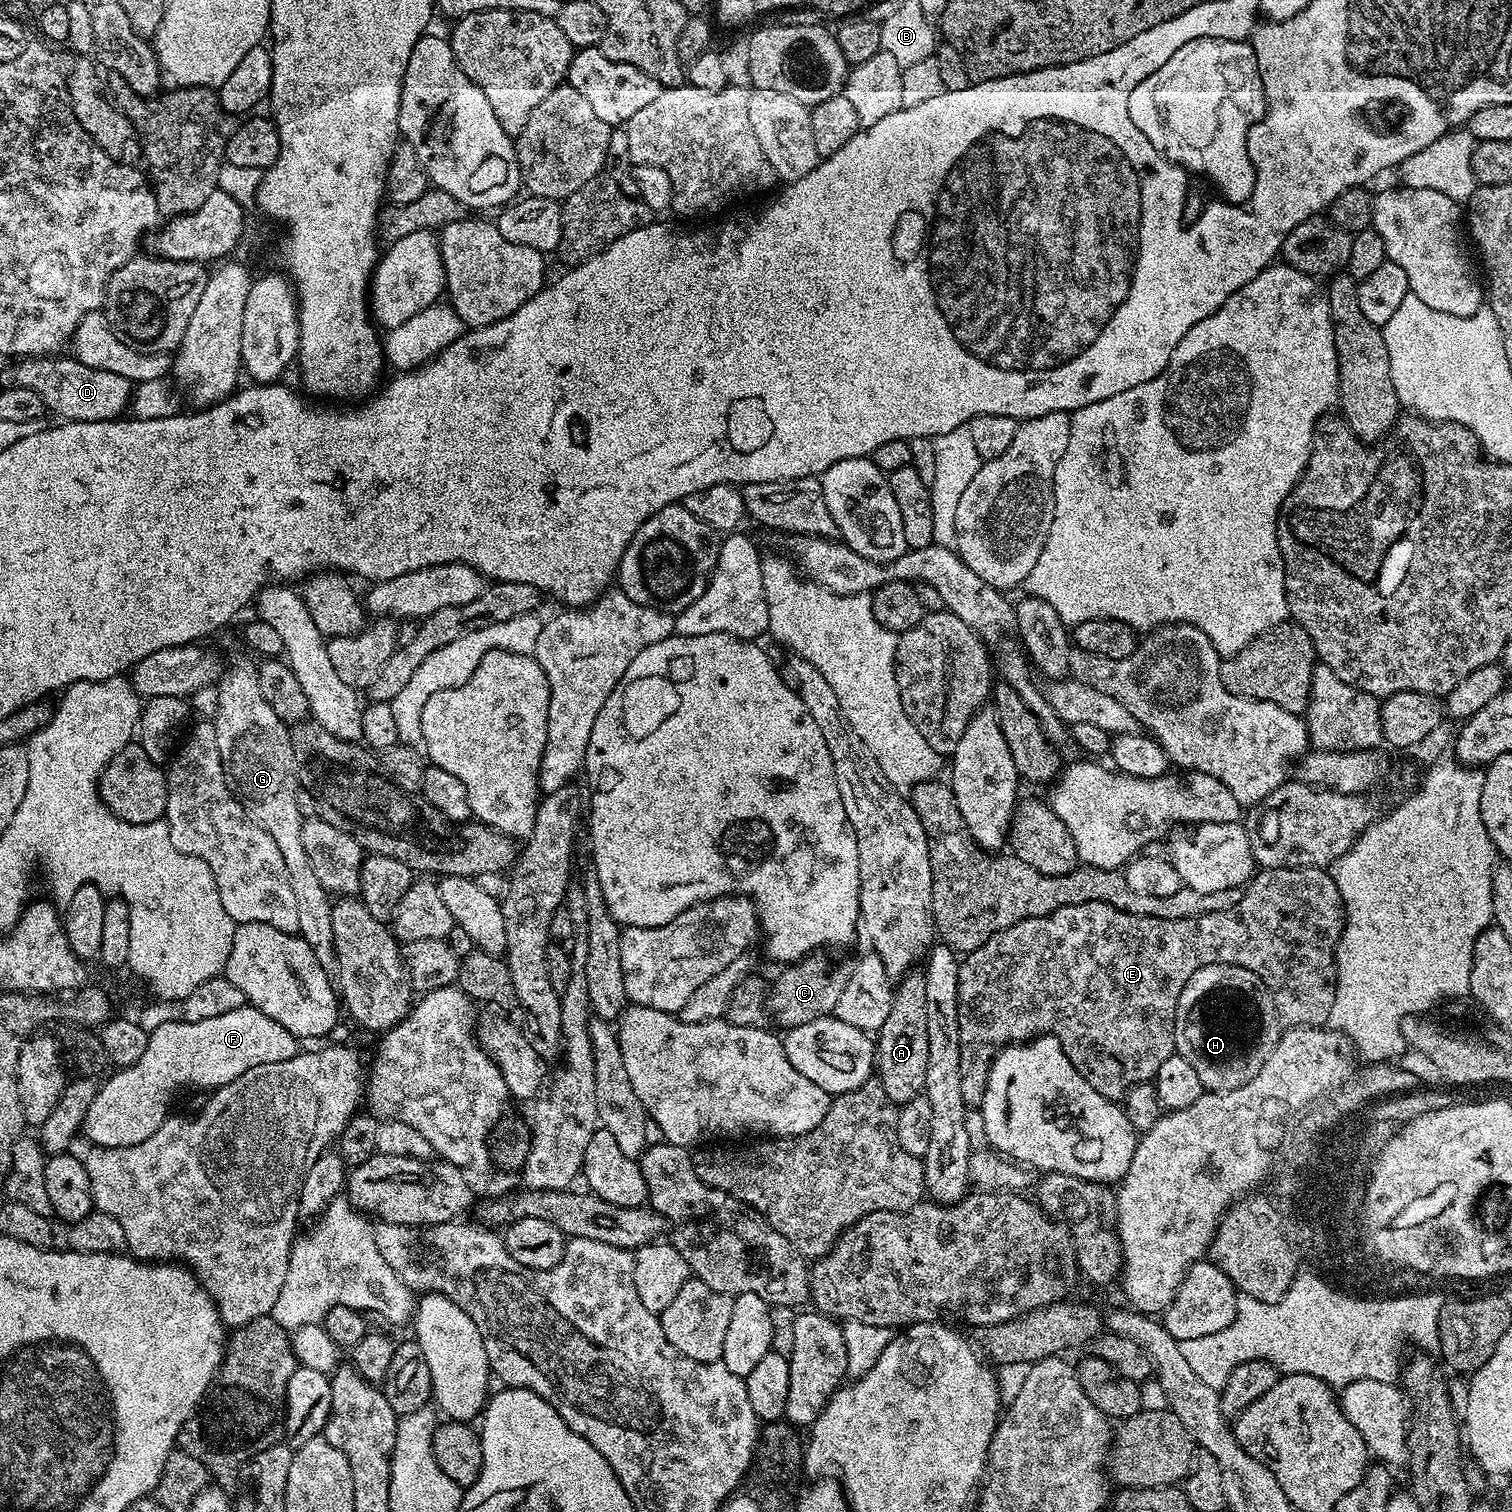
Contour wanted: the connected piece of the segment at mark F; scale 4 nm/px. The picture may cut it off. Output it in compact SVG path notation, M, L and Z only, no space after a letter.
M251 1006L230 1010L230 1014L221 1014L218 1018L206 1018L206 1022L186 1022L183 1018L166 1022L166 1026L158 1026L158 1030L148 1034L146 1054L142 1054L138 1062L113 1071L103 1081L105 1084L97 1087L94 1102L90 1102L90 1110L84 1119L83 1135L88 1135L89 1145L98 1148L134 1146L138 1142L146 1142L146 1138L150 1138L150 1134L154 1134L158 1126L168 1119L168 1107L183 1088L215 1090L234 1082L234 1078L246 1074L246 1070L254 1066L262 1066L266 1062L286 1062L286 1058L294 1058L297 1051L296 1036L290 1034L286 1026L278 1026L278 1022L266 1018L266 1014Z

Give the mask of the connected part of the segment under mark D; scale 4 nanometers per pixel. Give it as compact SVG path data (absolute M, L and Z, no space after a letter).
M68 354L34 356L21 359L17 364L20 365L12 372L15 387L34 390L42 398L45 409L49 413L57 412L60 415L57 417L64 422L102 422L123 417L134 391L132 381L122 378L122 374L94 370Z

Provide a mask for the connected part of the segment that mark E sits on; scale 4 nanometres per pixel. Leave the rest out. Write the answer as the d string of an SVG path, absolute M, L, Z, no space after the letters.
M1266 868L1257 871L1244 888L1244 893L1242 894L1240 902L1233 906L1233 908L1218 910L1217 912L1202 914L1201 916L1194 916L1192 918L1150 918L1149 916L1139 916L1138 914L1123 912L1114 906L1110 906L1106 902L1098 902L1097 900L1067 904L1045 916L1031 916L1030 918L1026 918L1022 922L1018 922L1014 926L1010 926L1006 930L994 934L986 943L982 946L978 946L978 950L967 953L967 955L960 960L960 969L958 970L958 1026L960 1027L960 1053L962 1054L962 1098L964 1099L965 1105L972 1110L979 1109L980 1104L984 1100L984 1091L986 1090L988 1071L992 1065L992 1059L996 1057L997 1052L999 1052L1001 1048L1006 1048L1009 1044L1023 1044L1027 1041L1036 1039L1038 1036L1053 1036L1054 1038L1058 1038L1058 1042L1062 1046L1066 1058L1070 1058L1074 1070L1078 1070L1078 1074L1082 1074L1082 1078L1086 1078L1086 1082L1090 1082L1090 1086L1094 1086L1094 1090L1098 1090L1098 1094L1102 1094L1108 1100L1119 1101L1126 1091L1126 1086L1151 1081L1153 1077L1155 1077L1158 1066L1162 1066L1162 1062L1166 1062L1166 1058L1170 1058L1174 1055L1176 1051L1176 1043L1174 1042L1174 1018L1176 1017L1178 998L1182 994L1182 990L1186 986L1188 979L1191 978L1199 968L1204 967L1206 964L1239 962L1246 970L1254 970L1254 974L1258 974L1258 978L1262 978L1268 983L1268 989L1274 998L1274 1006L1276 1007L1276 1013L1278 1014L1281 1025L1287 1026L1288 1028L1319 1028L1327 1025L1328 1019L1330 1018L1330 1006L1334 1006L1334 998L1336 997L1336 943L1340 941L1340 936L1343 932L1344 903L1342 902L1342 894L1334 882L1331 871L1322 868Z

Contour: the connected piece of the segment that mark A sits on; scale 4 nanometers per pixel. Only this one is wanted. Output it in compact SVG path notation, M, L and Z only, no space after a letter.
M913 970L900 977L892 993L890 1015L882 1022L874 1047L875 1075L882 1082L882 1090L886 1090L895 1104L905 1104L923 1093L926 1061L930 1055L930 1041L926 1039L926 978L923 971Z

